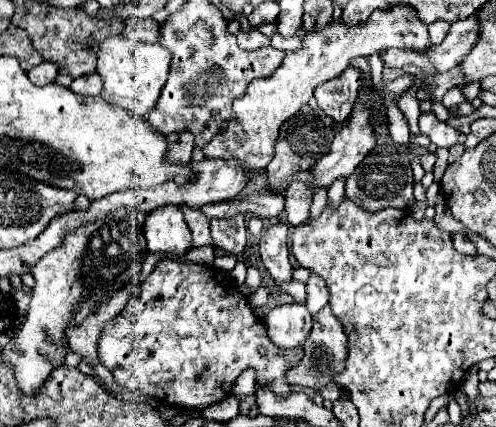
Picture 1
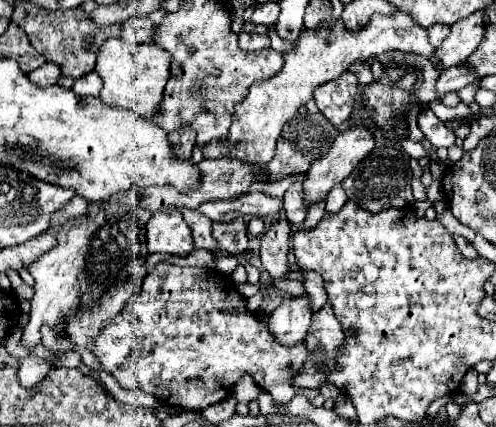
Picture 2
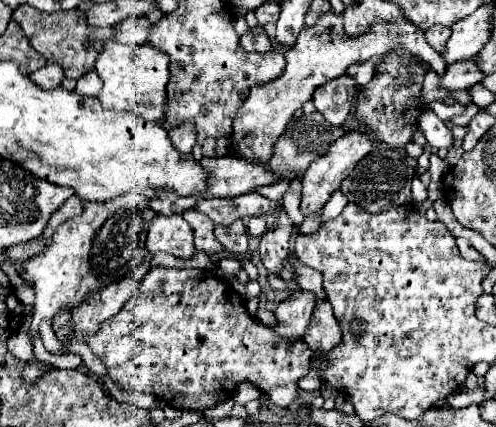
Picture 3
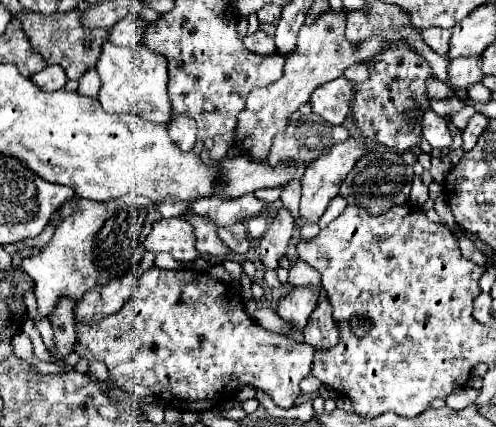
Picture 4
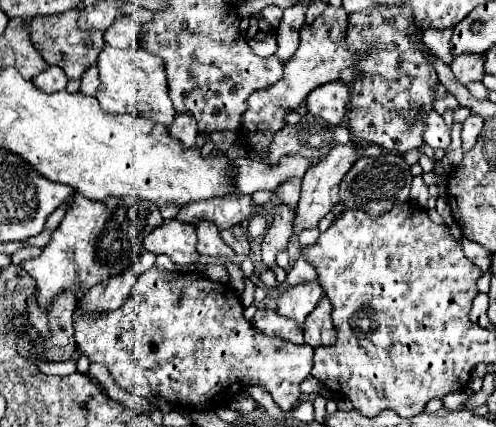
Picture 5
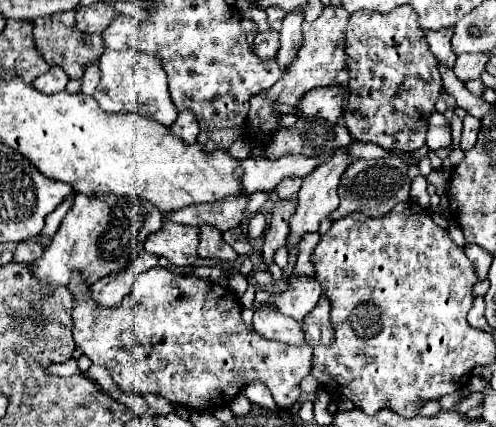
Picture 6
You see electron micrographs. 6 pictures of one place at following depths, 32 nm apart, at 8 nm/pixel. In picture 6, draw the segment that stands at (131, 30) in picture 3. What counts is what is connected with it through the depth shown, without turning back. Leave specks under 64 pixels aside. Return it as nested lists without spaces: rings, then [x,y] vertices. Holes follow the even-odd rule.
[[[116,16],[100,36],[106,48],[124,50],[128,46],[128,16]]]

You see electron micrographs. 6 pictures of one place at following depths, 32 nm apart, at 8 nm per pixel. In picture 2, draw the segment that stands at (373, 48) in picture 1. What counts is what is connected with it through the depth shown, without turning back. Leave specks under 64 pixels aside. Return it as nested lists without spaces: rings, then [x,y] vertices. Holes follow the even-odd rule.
[[[398,12],[396,16],[372,16],[368,28],[360,32],[348,32],[342,24],[342,18],[328,16],[322,20],[316,28],[304,28],[298,36],[296,46],[286,52],[284,68],[280,76],[274,76],[272,80],[262,80],[260,84],[252,84],[248,96],[236,106],[230,132],[224,140],[214,140],[202,148],[204,158],[238,158],[248,164],[266,166],[272,156],[276,142],[280,138],[280,132],[284,124],[312,98],[312,92],[316,86],[326,84],[334,78],[338,78],[342,72],[348,70],[352,62],[368,60],[372,56],[380,56],[388,50],[402,50],[402,52],[414,52],[424,58],[428,58],[434,68],[440,72],[440,62],[436,58],[436,50],[432,44],[428,44],[428,34],[420,24],[416,24],[410,16],[404,16],[404,12]]]

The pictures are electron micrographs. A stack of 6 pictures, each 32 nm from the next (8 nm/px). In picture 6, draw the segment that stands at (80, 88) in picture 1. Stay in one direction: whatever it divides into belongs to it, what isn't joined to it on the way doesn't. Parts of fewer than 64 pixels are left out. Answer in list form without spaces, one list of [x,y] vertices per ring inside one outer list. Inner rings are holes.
[[[92,62],[92,64],[88,64],[88,68],[84,70],[82,92],[84,92],[84,94],[94,94],[98,82],[100,82],[100,68],[98,68],[98,62]]]

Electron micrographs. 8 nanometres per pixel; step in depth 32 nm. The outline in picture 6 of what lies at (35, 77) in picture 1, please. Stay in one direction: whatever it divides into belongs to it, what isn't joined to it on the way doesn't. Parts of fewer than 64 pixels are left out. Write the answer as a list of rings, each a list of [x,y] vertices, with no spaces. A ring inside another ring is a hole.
[[[52,66],[46,74],[38,76],[32,86],[42,92],[42,94],[56,94],[56,92],[62,92],[68,84],[68,76],[58,68],[58,66]]]

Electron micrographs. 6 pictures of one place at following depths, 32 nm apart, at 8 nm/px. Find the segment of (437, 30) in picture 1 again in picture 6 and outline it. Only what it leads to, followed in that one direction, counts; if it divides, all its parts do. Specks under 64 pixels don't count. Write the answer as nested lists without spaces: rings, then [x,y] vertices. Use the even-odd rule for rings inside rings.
[[[454,28],[428,30],[428,34],[426,34],[426,40],[428,40],[428,46],[432,48],[432,54],[446,68],[454,68],[454,64],[456,64],[456,54],[452,52],[452,46],[450,46],[452,34],[454,34]]]

